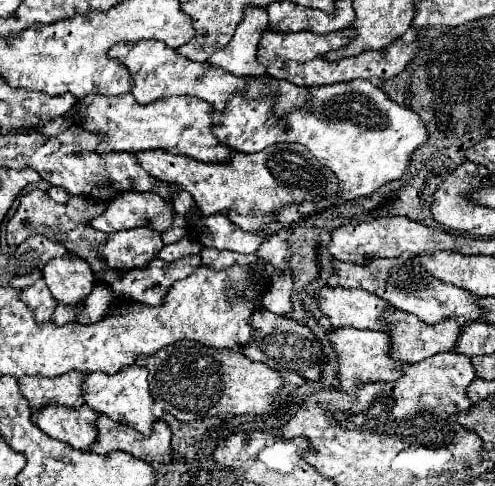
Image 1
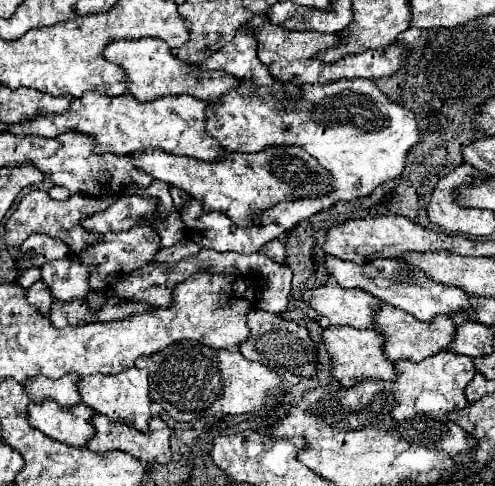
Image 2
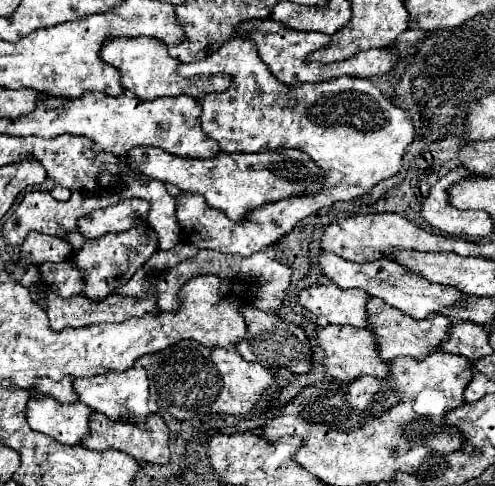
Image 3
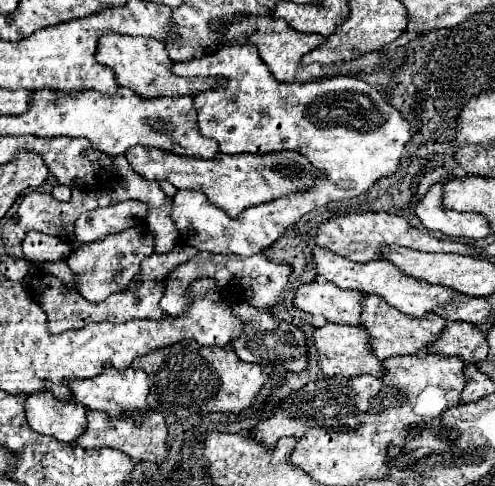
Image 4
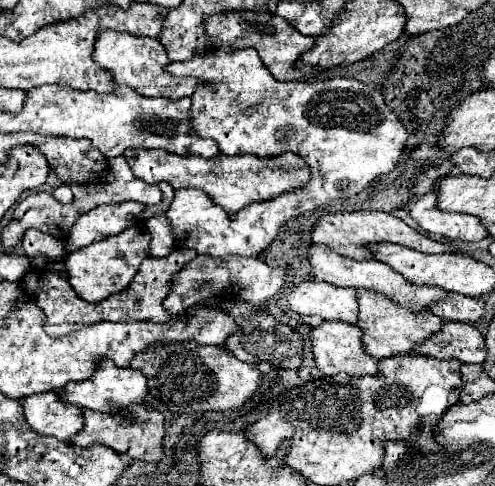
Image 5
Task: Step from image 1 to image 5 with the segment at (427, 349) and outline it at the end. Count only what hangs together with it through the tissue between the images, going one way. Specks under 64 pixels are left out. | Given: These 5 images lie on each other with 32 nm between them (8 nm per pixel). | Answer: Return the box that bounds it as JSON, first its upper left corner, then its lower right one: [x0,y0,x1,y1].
[356,290,442,360]

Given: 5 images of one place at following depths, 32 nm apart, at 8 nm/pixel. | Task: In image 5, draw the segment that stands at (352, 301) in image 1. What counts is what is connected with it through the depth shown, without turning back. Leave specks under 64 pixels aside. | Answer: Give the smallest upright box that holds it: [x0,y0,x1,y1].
[288,280,358,324]

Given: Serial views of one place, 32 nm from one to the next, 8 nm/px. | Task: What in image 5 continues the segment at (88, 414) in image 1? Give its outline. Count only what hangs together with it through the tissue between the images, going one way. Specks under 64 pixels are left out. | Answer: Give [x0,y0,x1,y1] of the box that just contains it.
[20,392,84,442]

